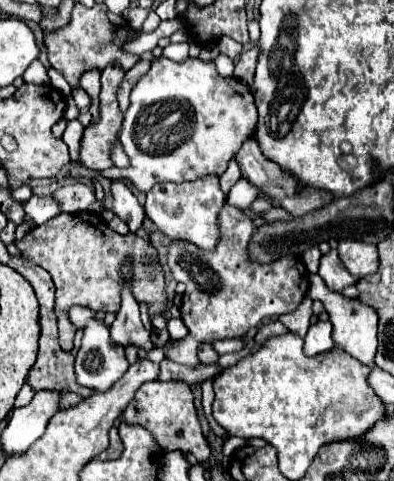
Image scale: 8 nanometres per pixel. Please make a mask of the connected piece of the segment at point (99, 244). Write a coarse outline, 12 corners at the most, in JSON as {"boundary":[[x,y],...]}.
{"boundary":[[96,212],[58,214],[16,242],[50,272],[60,346],[72,306],[118,312],[132,294],[170,320],[156,248]]}

